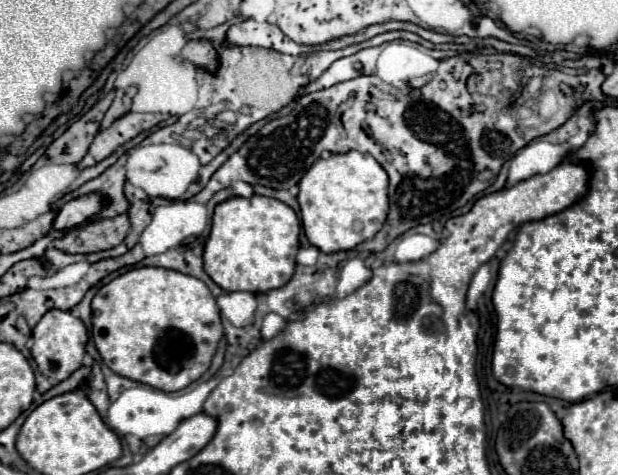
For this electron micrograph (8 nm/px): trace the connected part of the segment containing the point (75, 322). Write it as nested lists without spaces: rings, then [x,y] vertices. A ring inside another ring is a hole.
[[[50,309],[40,321],[38,325],[32,329],[32,357],[38,365],[38,371],[52,379],[54,383],[60,383],[64,379],[68,379],[78,367],[82,367],[82,357],[86,353],[86,341],[88,341],[88,331],[84,327],[84,323],[70,315],[68,311],[60,311],[60,309]]]

